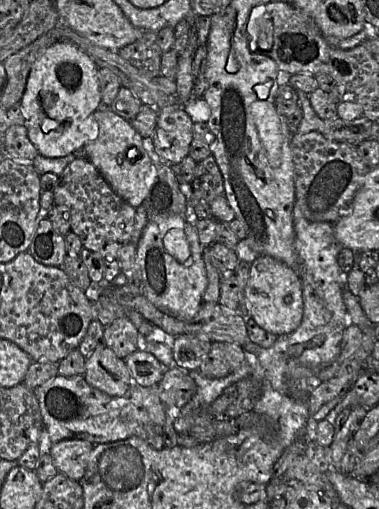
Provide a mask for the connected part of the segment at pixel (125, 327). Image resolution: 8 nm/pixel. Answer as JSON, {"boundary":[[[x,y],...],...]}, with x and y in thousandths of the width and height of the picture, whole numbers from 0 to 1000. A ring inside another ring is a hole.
{"boundary":[[[335,623],[274,640],[277,678],[322,705],[361,688],[377,688],[377,664],[383,662],[369,658],[356,639]]]}

